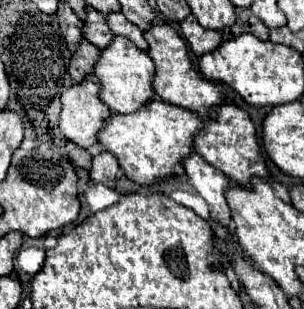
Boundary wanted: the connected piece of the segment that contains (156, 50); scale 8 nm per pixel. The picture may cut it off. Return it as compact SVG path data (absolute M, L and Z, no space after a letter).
M153 22L149 26L149 30L145 30L145 40L149 44L147 54L155 62L155 76L151 80L155 98L175 104L175 106L181 106L181 108L189 108L189 110L197 112L199 116L213 116L211 108L223 104L223 92L213 82L209 82L207 78L203 78L199 72L193 70L193 64L189 60L187 46L185 46L183 38L169 24Z

